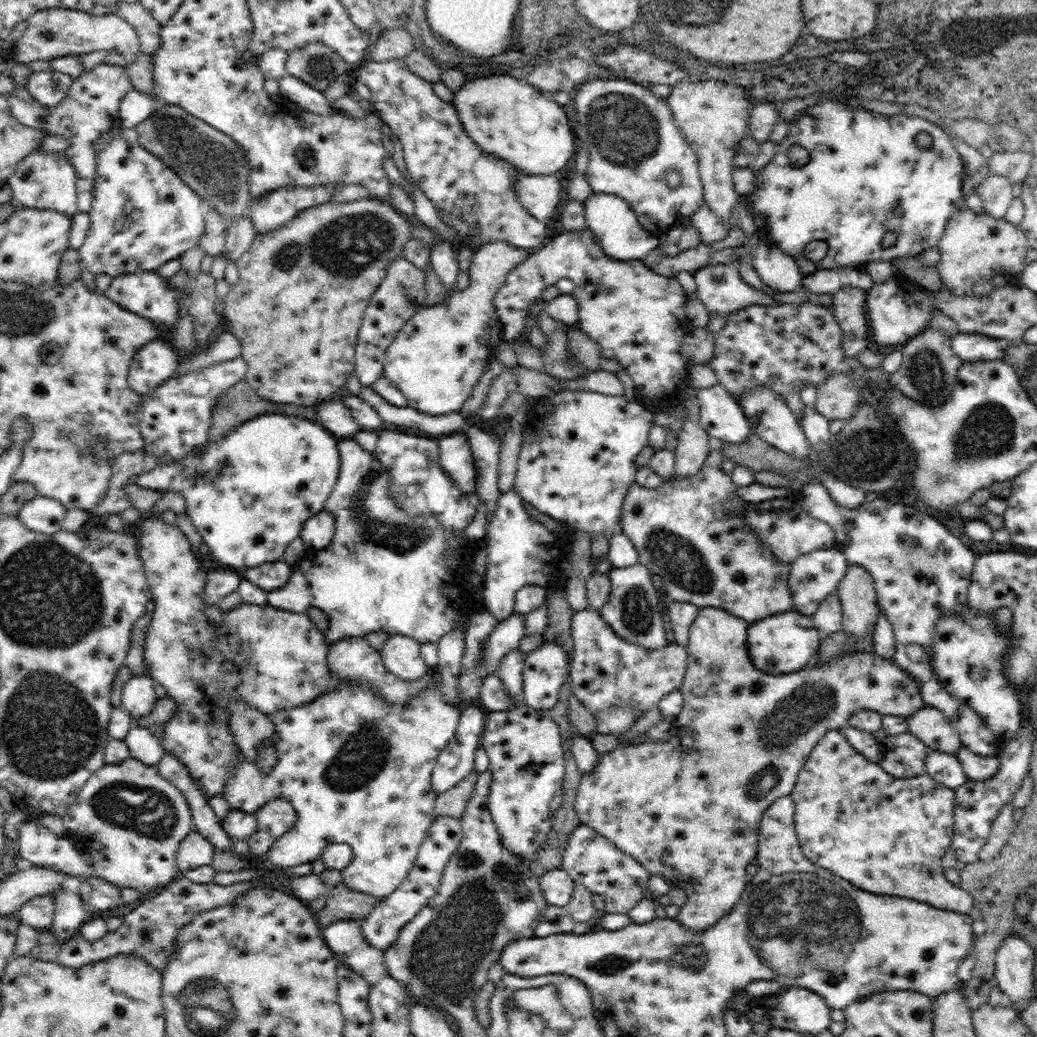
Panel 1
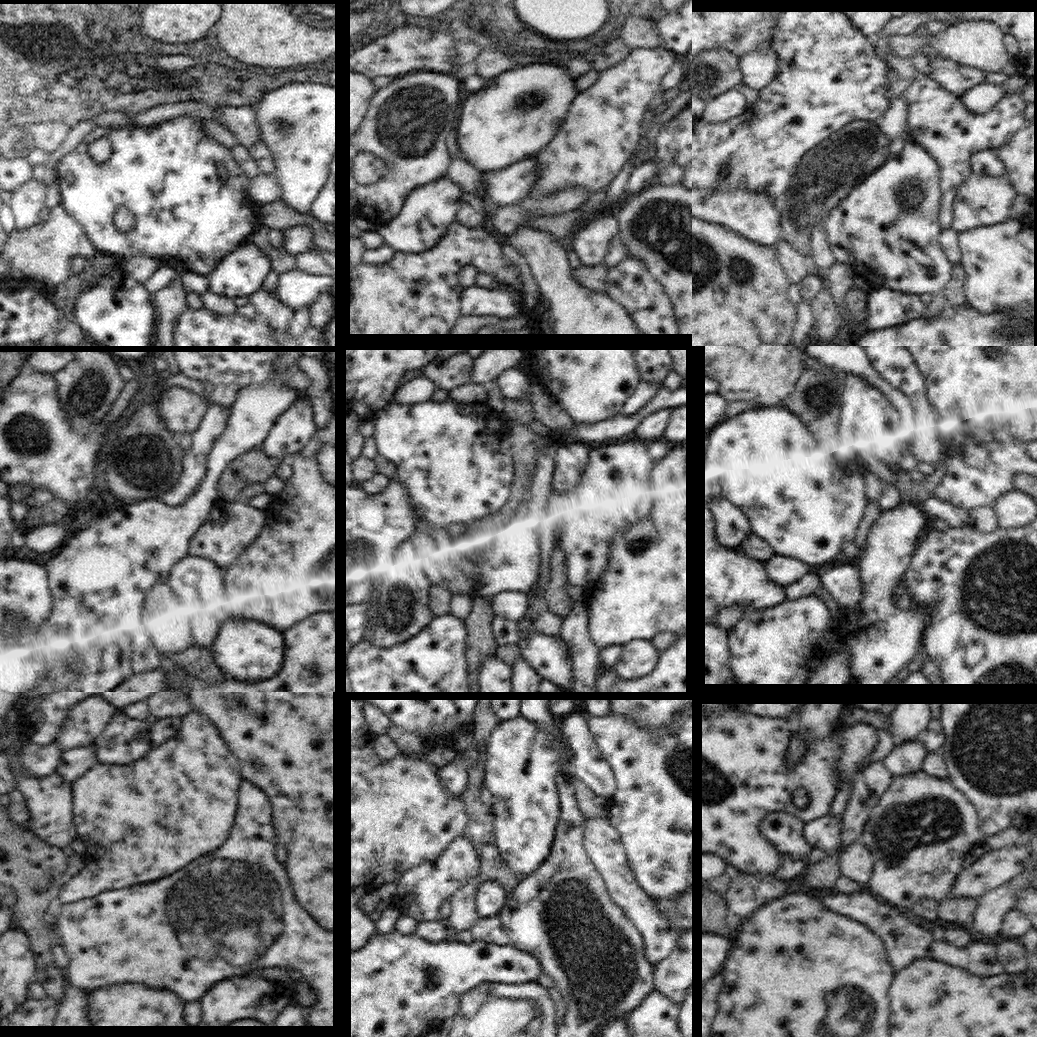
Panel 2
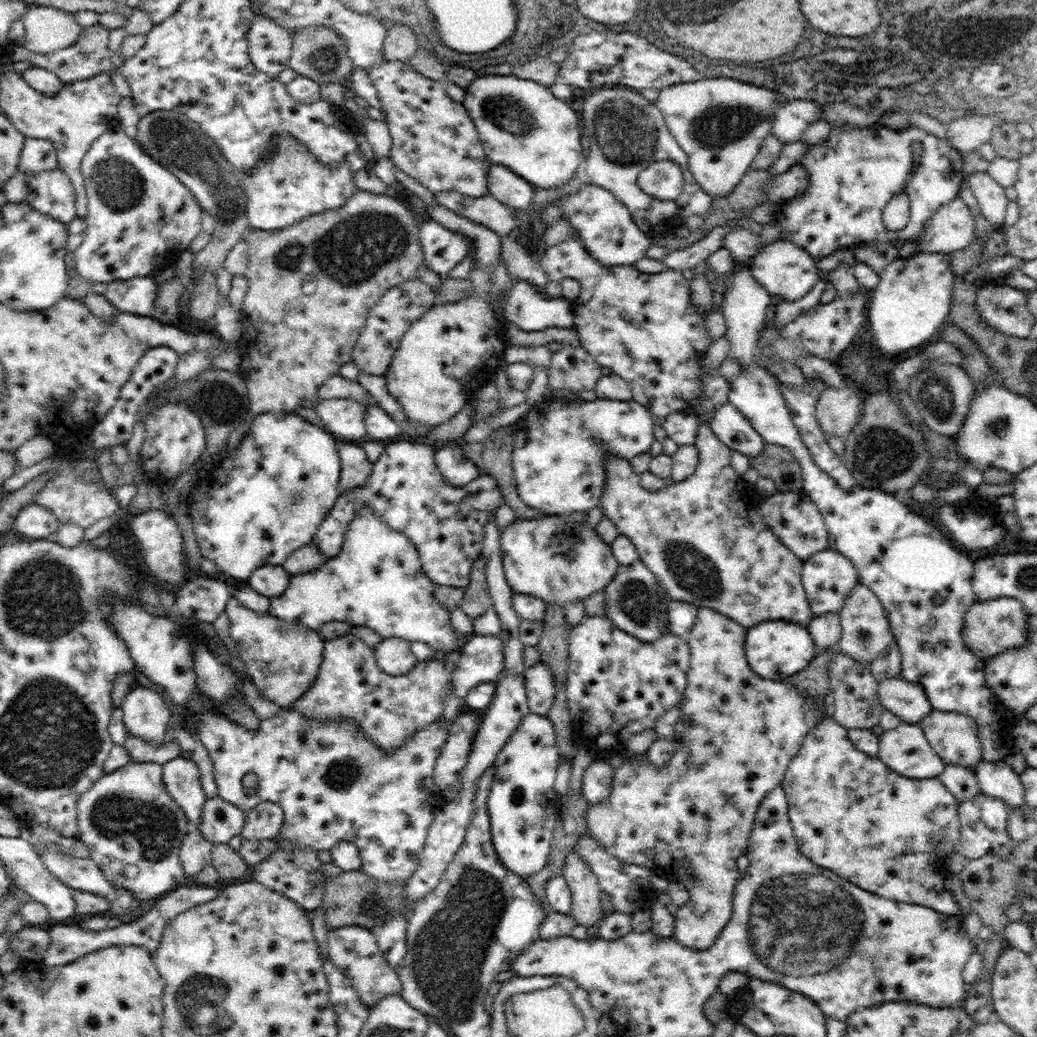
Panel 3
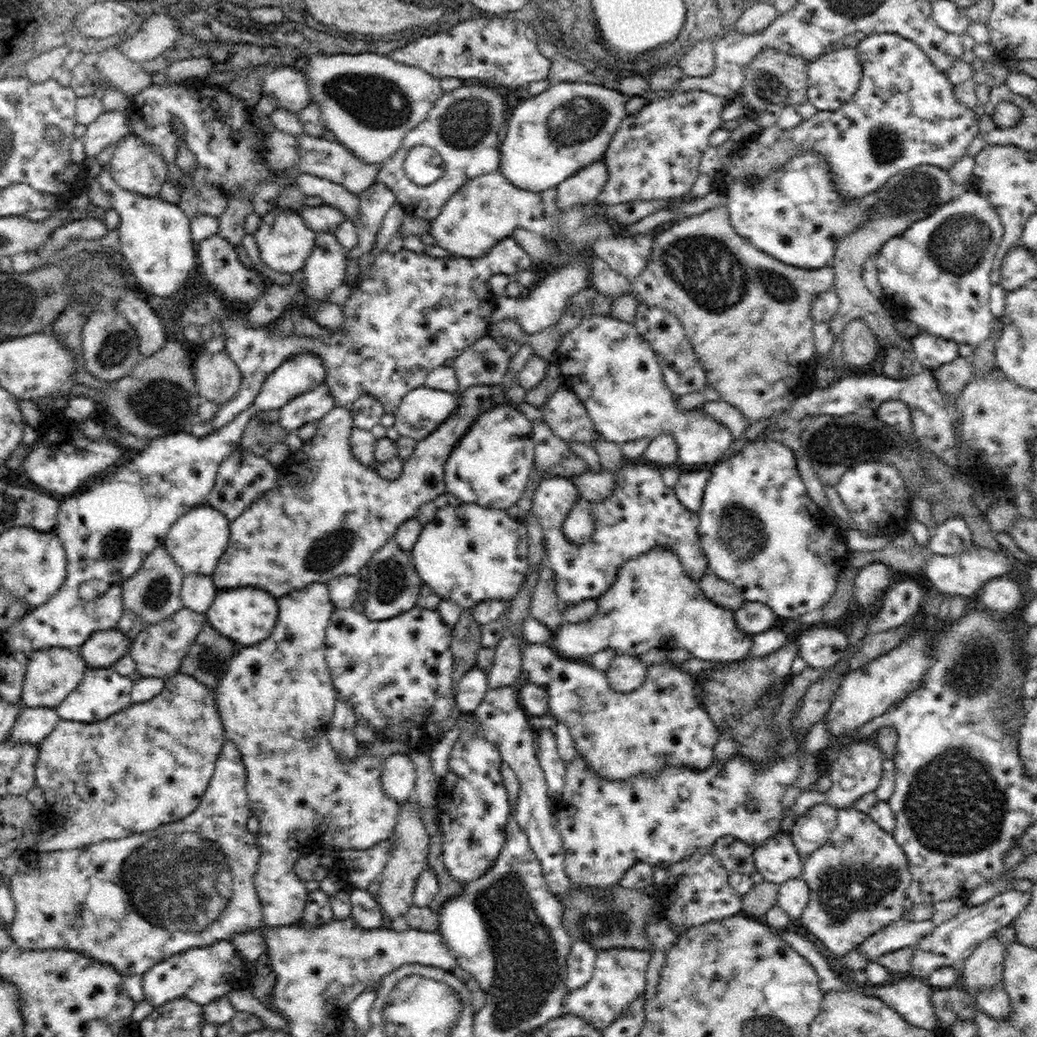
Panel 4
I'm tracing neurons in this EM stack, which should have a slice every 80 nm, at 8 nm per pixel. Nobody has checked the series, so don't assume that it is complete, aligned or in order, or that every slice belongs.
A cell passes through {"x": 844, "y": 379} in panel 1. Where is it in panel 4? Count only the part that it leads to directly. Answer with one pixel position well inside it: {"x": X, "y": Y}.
{"x": 218, "y": 379}

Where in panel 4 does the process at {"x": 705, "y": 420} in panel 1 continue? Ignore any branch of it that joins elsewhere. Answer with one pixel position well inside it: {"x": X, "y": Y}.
{"x": 310, "y": 407}

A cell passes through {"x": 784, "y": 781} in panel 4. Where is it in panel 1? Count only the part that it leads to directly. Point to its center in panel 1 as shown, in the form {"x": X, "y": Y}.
{"x": 357, "y": 771}

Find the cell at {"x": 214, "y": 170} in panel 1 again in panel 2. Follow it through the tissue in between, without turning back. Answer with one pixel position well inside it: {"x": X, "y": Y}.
{"x": 831, "y": 171}

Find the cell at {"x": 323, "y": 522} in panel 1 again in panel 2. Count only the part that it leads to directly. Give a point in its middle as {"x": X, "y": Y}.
{"x": 732, "y": 527}

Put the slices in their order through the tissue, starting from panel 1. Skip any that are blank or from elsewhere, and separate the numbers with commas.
1, 2, 3, 4

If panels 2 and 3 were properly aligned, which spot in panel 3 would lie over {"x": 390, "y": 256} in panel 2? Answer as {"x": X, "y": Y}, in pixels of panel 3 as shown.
{"x": 645, "y": 267}

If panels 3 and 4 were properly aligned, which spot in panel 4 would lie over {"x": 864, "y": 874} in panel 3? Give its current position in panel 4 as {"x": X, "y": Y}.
{"x": 126, "y": 823}

